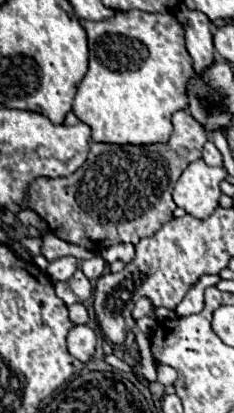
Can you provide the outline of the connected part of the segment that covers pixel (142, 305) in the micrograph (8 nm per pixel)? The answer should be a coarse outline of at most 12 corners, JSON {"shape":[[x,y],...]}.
{"shape":[[147,297],[135,303],[131,317],[137,321],[151,313],[153,305]]}

